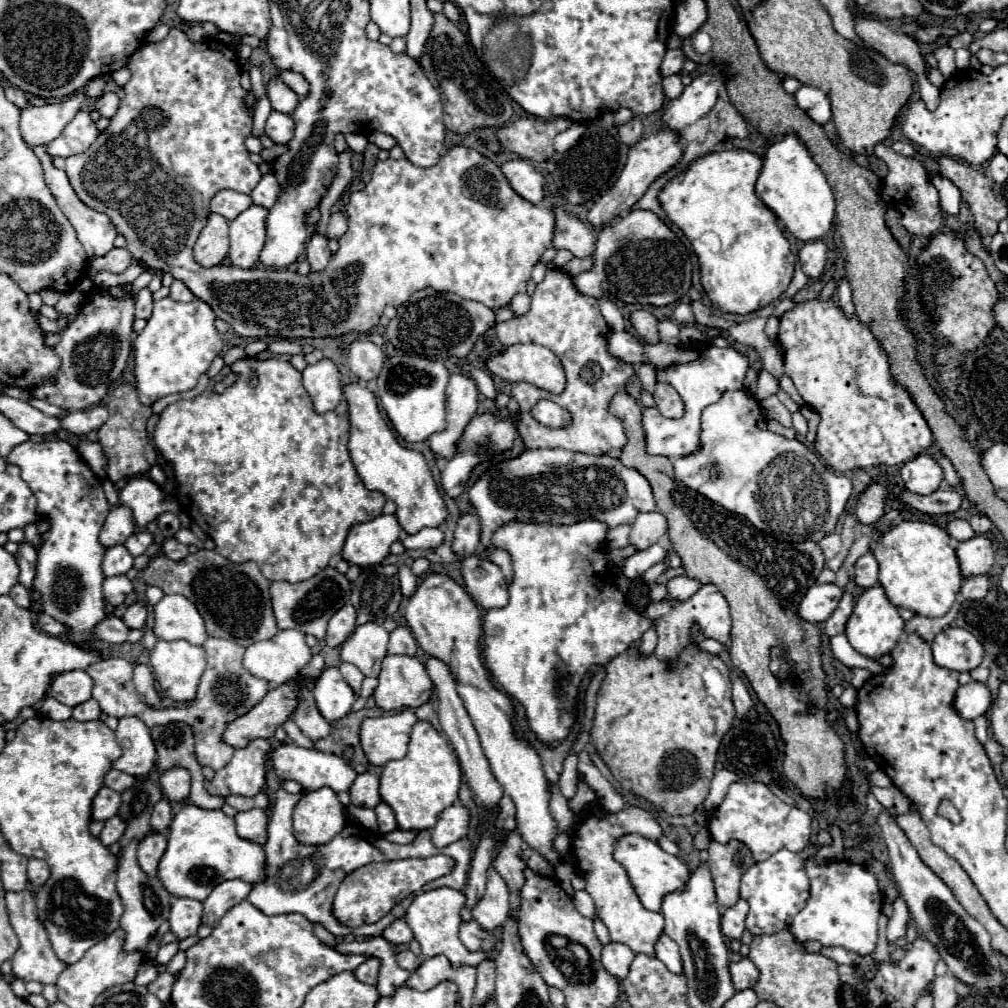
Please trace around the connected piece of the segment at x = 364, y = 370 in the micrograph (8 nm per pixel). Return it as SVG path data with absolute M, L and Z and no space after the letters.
M359 340L351 346L347 362L349 362L349 368L355 372L355 376L367 382L379 376L385 364L385 352L369 340Z

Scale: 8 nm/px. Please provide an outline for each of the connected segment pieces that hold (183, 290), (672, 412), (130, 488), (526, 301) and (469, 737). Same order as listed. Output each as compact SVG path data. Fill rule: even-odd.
M173 280L173 284L171 284L171 292L169 292L169 298L171 298L171 300L177 300L177 302L189 302L189 300L193 300L195 296L191 296L189 288L187 288L183 282Z
M659 384L659 386L655 388L653 396L655 396L655 404L657 404L657 408L659 408L661 414L671 416L671 418L683 414L683 402L679 400L677 392L675 392L671 386Z
M147 476L131 478L119 492L119 504L133 512L137 526L147 526L163 512L179 512L179 504L169 500L163 490Z
M520 293L519 296L515 296L515 300L511 300L511 308L513 308L513 312L515 312L515 316L521 316L523 312L527 312L527 308L529 308L529 304L531 304L531 298L529 298L529 294Z
M429 658L425 668L427 668L427 672L429 672L429 676L431 676L433 684L435 684L435 690L437 690L441 728L447 734L447 738L451 740L451 744L453 744L457 756L459 756L459 762L461 762L463 772L465 772L465 776L469 780L469 788L473 792L475 802L479 806L483 806L483 808L497 808L497 802L501 800L503 790L499 788L495 776L491 774L487 758L483 756L483 750L481 750L481 744L479 744L479 736L477 736L477 732L473 728L473 722L471 722L471 718L469 718L469 714L467 714L467 710L463 706L463 700L459 698L459 694L455 690L455 680L453 680L449 668L441 660L437 660L437 658Z

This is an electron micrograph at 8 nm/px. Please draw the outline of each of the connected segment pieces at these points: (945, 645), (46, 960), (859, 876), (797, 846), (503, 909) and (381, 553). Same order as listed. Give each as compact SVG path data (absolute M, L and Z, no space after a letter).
M945 628L939 632L931 644L931 650L933 662L953 672L971 672L981 664L985 652L979 640L963 628Z
M7 892L5 902L11 916L11 926L19 938L19 950L13 956L13 974L25 982L39 982L39 984L55 984L59 974L65 970L65 964L55 956L51 944L47 940L47 932L43 932L43 924L35 916L35 896L25 892Z
M807 858L805 870L811 880L811 898L793 918L791 934L797 944L819 942L821 946L843 946L859 956L871 954L877 944L877 916L881 914L883 896L875 876L859 864L847 860Z
M733 782L721 806L715 810L709 832L713 840L725 844L727 840L741 840L753 852L753 860L767 860L767 856L775 854L781 848L789 848L791 852L801 852L809 844L811 836L811 816L795 806L787 806L781 802L769 786L761 782Z
M495 868L487 874L487 890L483 898L475 904L471 910L473 920L483 928L483 930L495 930L505 924L509 916L509 892L505 880L499 876Z
M381 514L369 522L351 526L341 556L349 564L373 566L381 564L389 554L389 546L401 538L401 526L395 516Z

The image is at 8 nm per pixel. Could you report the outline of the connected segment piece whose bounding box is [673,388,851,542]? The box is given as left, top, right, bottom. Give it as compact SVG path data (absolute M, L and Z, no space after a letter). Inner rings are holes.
M745 388L725 392L719 402L703 410L699 450L685 458L677 458L673 462L673 468L674 476L679 482L697 490L701 496L723 506L725 510L745 516L757 530L771 534L777 540L819 542L825 534L833 532L837 518L845 510L845 504L851 496L851 480L825 468L817 452L809 450L799 440L789 440L785 436L767 430L767 418L759 402Z

